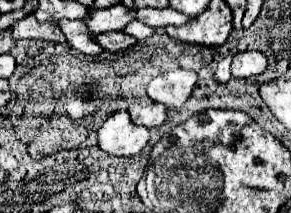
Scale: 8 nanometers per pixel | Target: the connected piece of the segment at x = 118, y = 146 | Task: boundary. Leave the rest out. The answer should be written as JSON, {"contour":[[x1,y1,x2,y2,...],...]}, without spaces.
{"contour":[[126,110,114,112,98,130,98,146,112,156,134,156,148,144,150,130,136,126]]}

